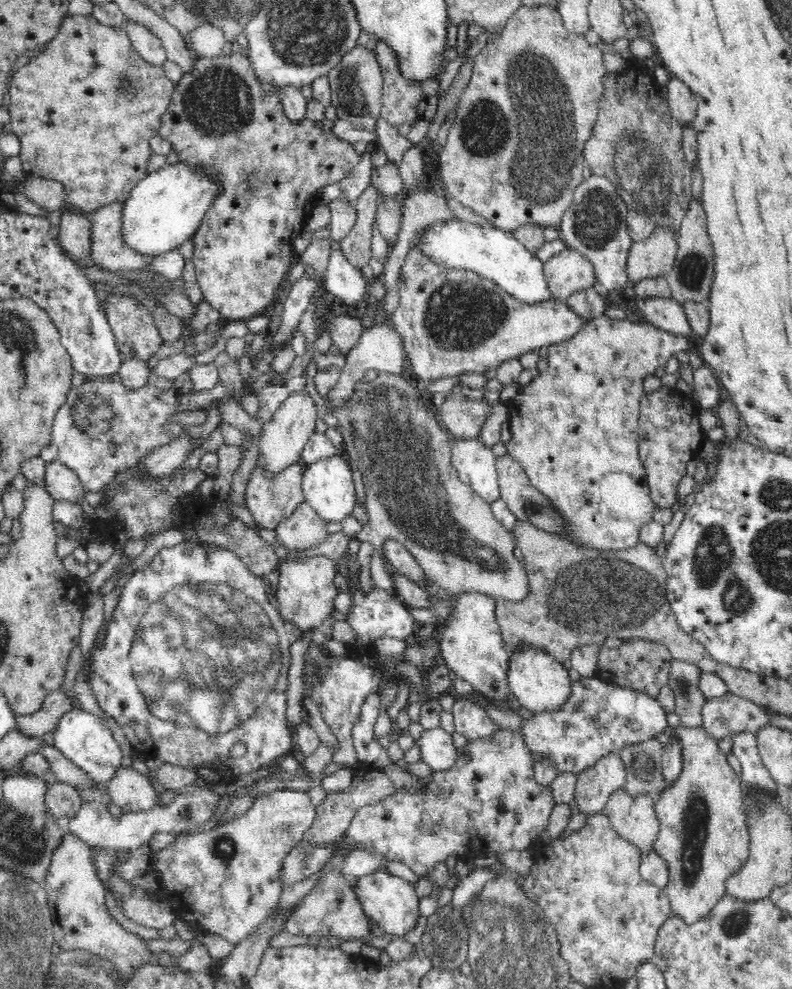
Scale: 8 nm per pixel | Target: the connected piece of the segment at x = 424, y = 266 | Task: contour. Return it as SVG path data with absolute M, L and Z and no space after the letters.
M418 238L412 240L402 263L397 291L399 303L389 320L403 341L410 373L420 383L446 378L457 382L462 374L483 374L486 370L497 369L507 360L572 338L588 322L588 319L576 316L565 301L555 299L540 305L526 304L476 271L440 265L422 251Z

